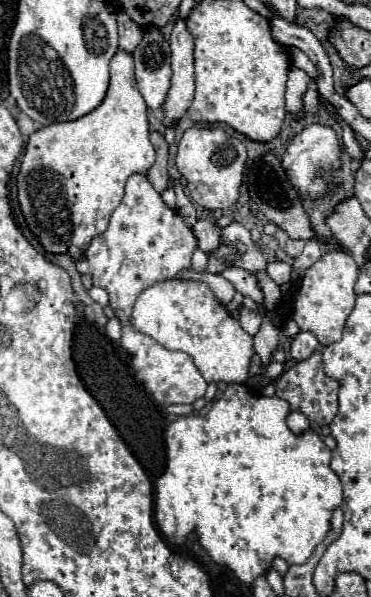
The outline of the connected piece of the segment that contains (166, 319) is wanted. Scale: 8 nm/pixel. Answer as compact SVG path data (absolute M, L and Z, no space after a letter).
M167 280L153 284L137 298L131 324L167 350L185 350L187 354L193 354L193 360L207 382L247 380L251 356L255 354L253 336L229 316L205 282Z

